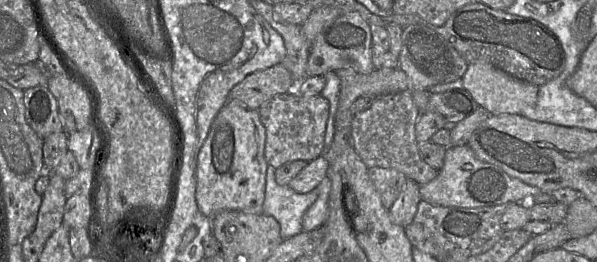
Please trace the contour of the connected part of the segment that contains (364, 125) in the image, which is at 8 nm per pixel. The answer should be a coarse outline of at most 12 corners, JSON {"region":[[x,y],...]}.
{"region":[[409,90],[353,116],[352,146],[368,168],[419,185],[438,170],[420,156]]}

